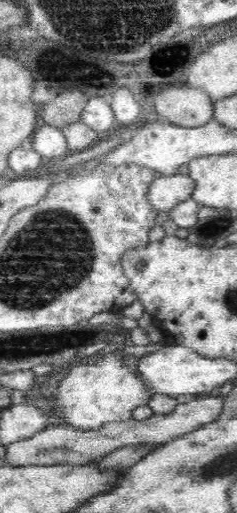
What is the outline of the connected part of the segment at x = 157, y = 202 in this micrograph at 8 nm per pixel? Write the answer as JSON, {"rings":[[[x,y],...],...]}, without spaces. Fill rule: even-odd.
{"rings":[[[189,174],[163,175],[152,184],[152,202],[159,211],[170,212],[175,206],[193,199],[196,190],[197,181]]]}

